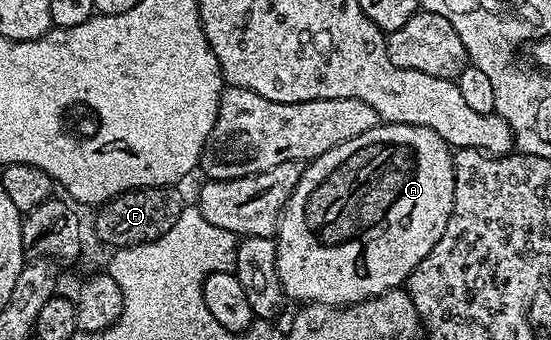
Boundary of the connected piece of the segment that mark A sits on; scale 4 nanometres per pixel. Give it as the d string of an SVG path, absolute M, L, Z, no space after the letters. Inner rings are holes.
M379 123L378 127L368 130L364 134L360 134L360 138L352 138L348 142L340 142L340 146L336 146L332 150L328 150L324 154L320 154L316 159L309 161L303 167L300 182L296 182L296 186L292 190L292 194L288 198L288 202L282 211L282 217L278 220L278 230L274 246L276 248L276 270L278 277L282 283L282 290L286 293L291 301L302 300L306 306L325 306L328 308L345 308L347 304L359 304L365 300L371 300L374 296L382 296L386 292L391 292L393 288L402 288L407 283L412 274L412 270L416 270L416 266L420 266L420 262L424 262L424 258L428 258L428 254L432 250L432 246L436 246L436 242L440 242L440 234L444 234L444 226L448 226L448 218L452 214L452 206L454 205L454 152L450 145L444 142L444 138L440 138L440 134L436 134L436 130L428 130L424 126L412 126L411 124L387 124Z

